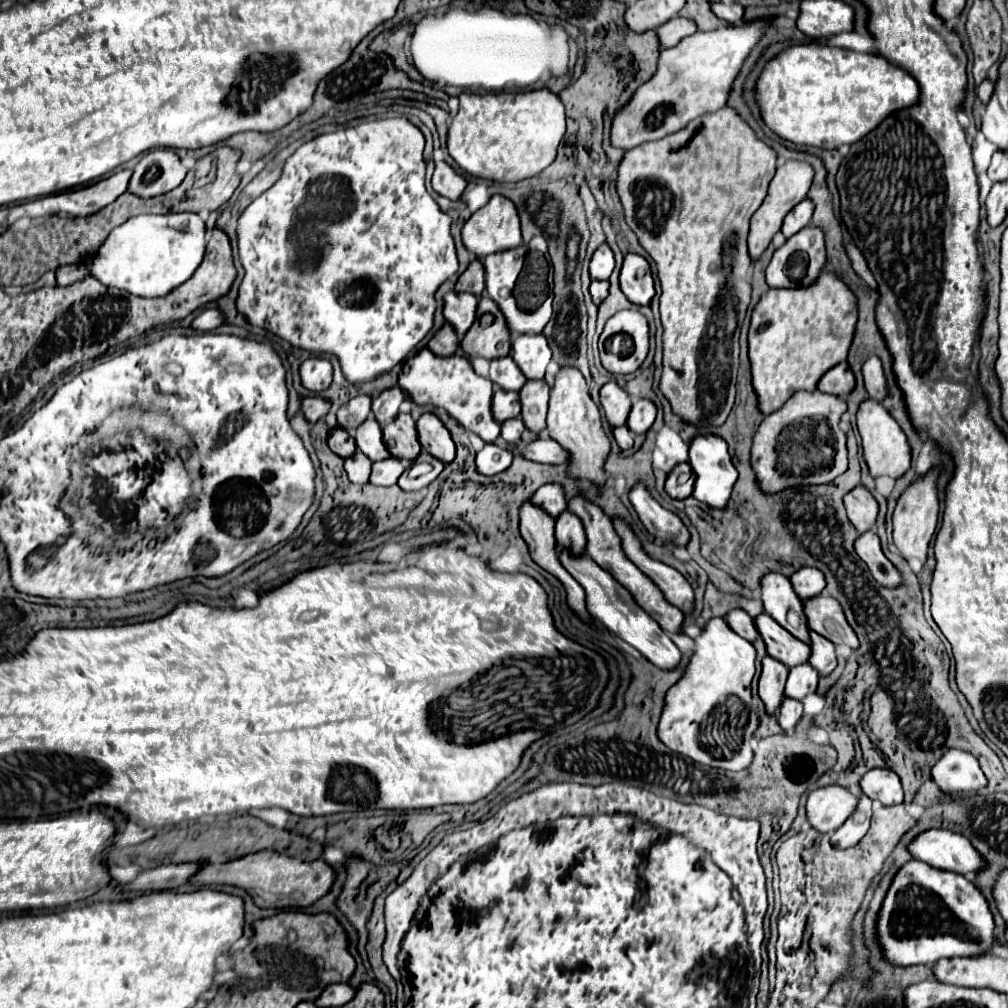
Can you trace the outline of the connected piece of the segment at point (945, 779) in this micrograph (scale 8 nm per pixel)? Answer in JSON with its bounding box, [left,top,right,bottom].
[931,748,987,792]

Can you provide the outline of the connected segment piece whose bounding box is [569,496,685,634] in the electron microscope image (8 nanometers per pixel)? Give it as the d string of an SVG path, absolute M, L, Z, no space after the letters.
M581 496L573 498L573 500L569 502L569 506L575 510L575 514L581 518L581 522L583 522L583 526L585 526L585 534L587 534L587 556L591 556L593 562L597 562L597 564L599 564L603 570L607 570L621 586L625 586L625 588L631 592L631 596L635 598L635 602L637 602L653 620L657 620L657 624L659 624L665 632L673 632L673 634L681 632L681 624L683 624L683 618L685 618L683 612L681 612L677 606L669 604L669 602L665 600L663 592L655 586L655 582L653 582L647 574L643 574L643 572L625 556L625 552L623 552L623 548L621 548L621 538L617 536L617 532L615 532L615 528L613 528L613 522L603 514L603 510L601 510L599 506L595 506L595 504L583 500Z

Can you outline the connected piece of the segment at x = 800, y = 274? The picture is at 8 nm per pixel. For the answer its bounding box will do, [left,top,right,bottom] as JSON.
[767,226,823,288]

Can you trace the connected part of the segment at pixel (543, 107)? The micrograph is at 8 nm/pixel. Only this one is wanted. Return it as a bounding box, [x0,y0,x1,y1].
[447,88,565,182]

